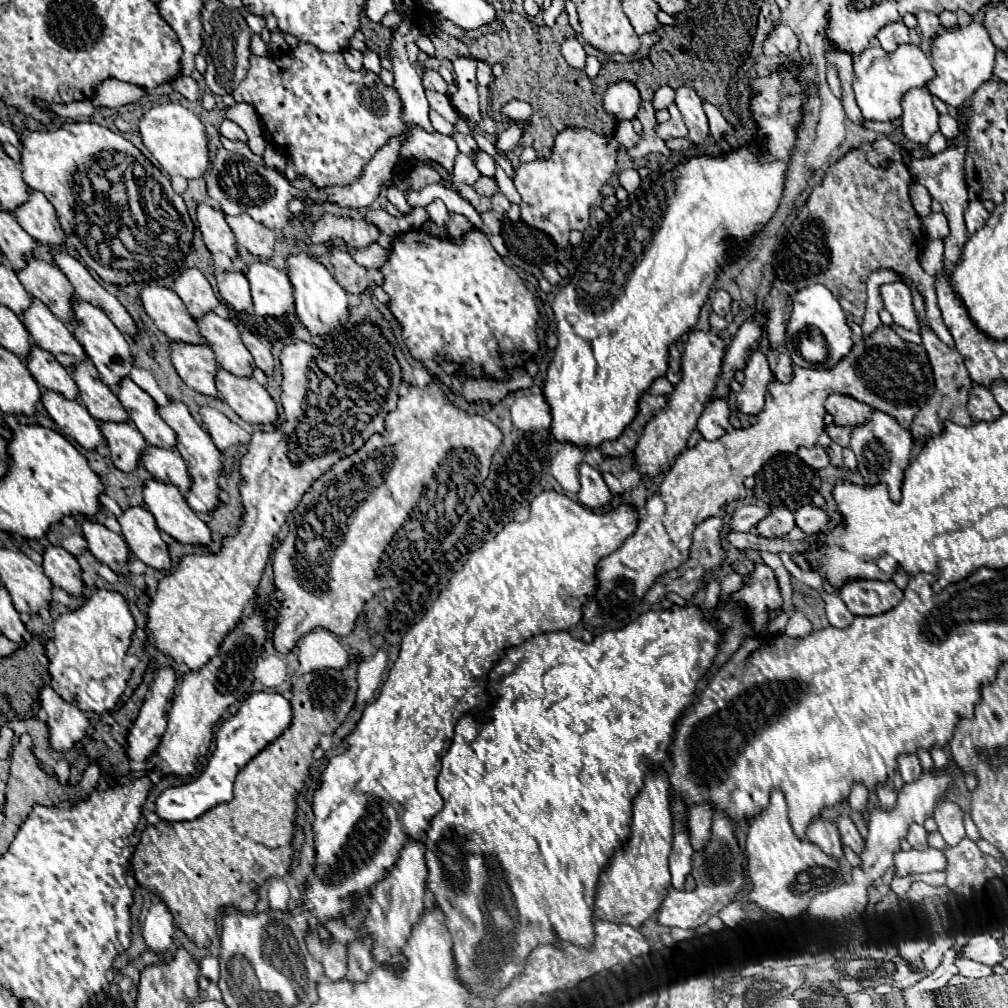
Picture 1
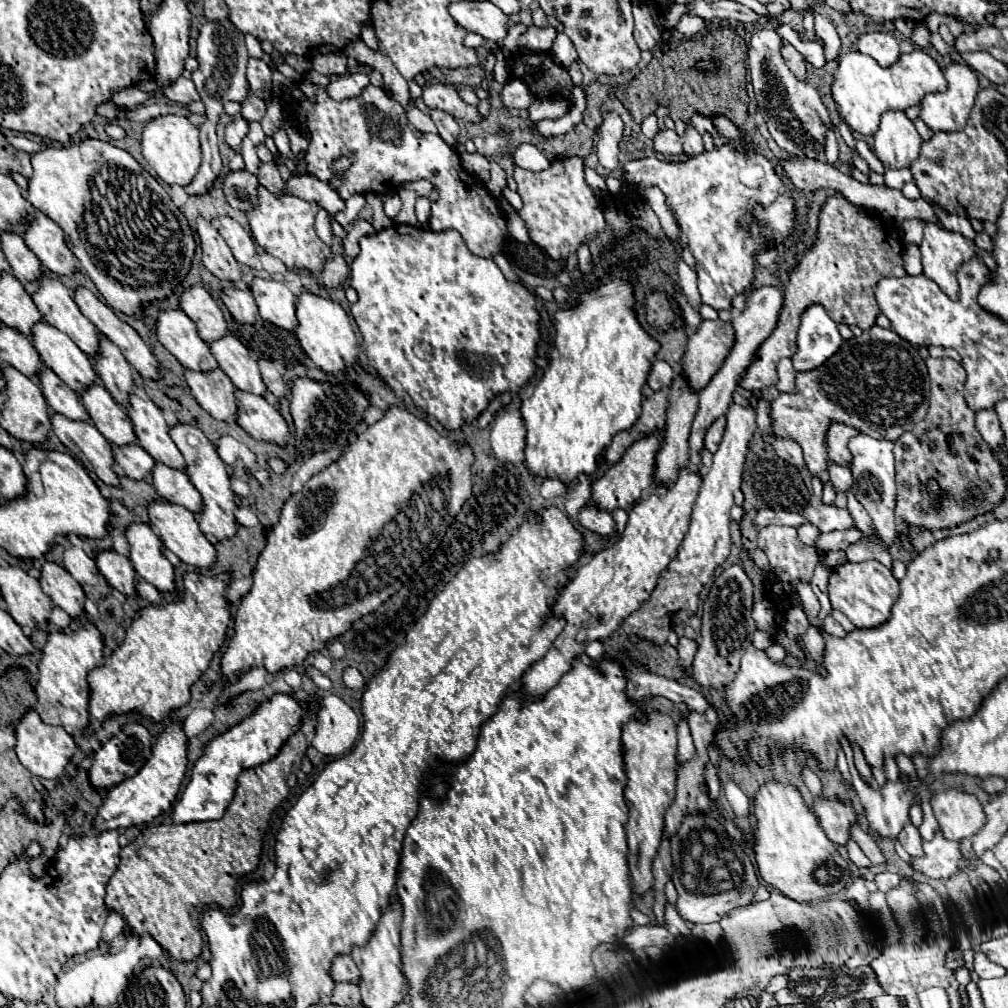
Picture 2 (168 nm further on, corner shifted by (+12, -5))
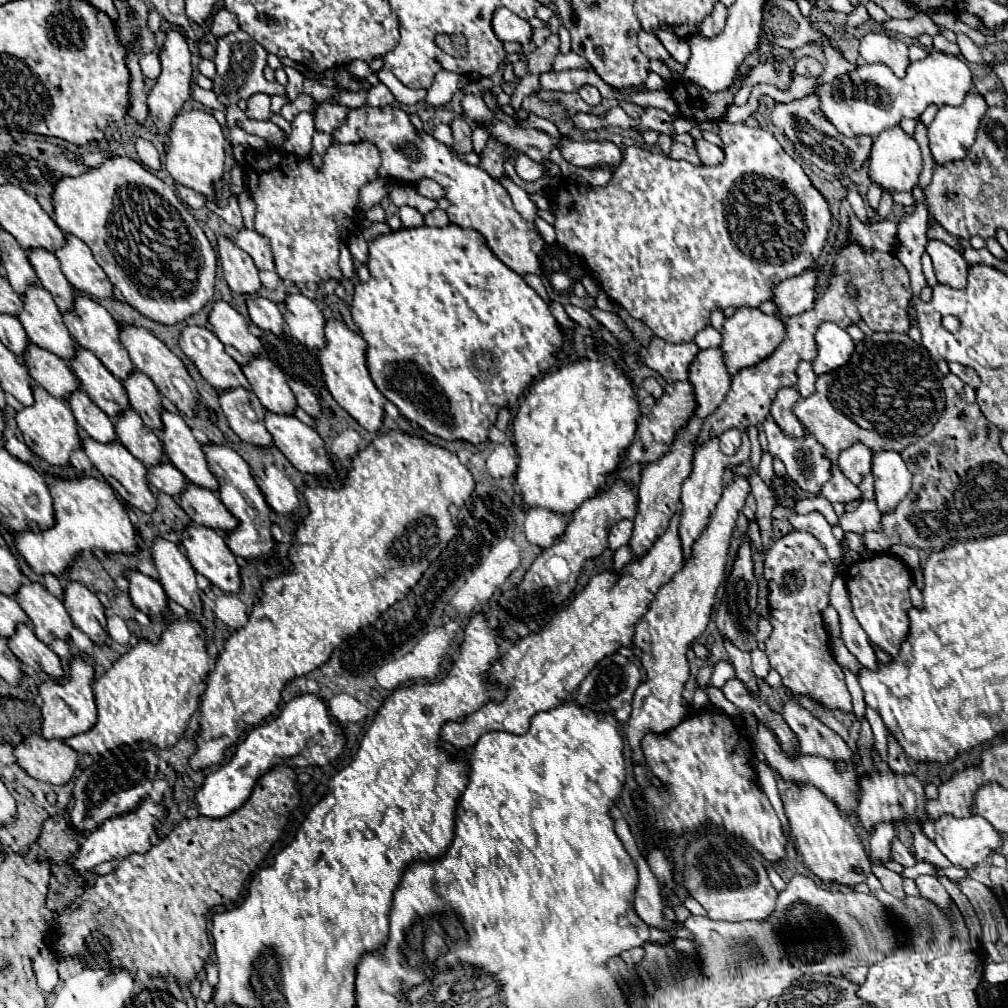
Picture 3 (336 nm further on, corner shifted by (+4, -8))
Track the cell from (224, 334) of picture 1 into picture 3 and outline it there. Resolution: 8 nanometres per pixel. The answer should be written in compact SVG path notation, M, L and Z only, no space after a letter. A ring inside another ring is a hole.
M258 356L252 358L248 366L242 368L248 382L252 384L252 392L258 400L268 408L268 412L276 414L294 414L296 398L288 388L286 374L268 358Z

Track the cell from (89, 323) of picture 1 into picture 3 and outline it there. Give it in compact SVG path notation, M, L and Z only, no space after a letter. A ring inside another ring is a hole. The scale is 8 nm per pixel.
M134 372L128 380L122 382L128 398L130 398L130 406L140 414L140 418L144 420L144 424L152 430L162 430L162 420L160 420L160 412L162 412L162 402L160 402L160 392L158 388L152 384L152 380L142 374L142 372Z

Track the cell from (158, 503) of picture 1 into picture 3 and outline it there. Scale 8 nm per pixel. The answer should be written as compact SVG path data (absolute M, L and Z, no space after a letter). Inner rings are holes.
M192 524L184 532L182 546L198 574L228 594L240 590L240 566L228 544L224 544L224 534Z

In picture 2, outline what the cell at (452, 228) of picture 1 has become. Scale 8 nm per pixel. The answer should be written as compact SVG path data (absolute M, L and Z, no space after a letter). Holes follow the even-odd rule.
M300 79L296 85L304 93L304 99L298 103L284 103L282 115L292 117L308 137L310 145L304 153L304 163L312 177L326 185L330 185L332 177L338 177L340 187L336 193L344 201L354 193L388 195L388 191L396 193L396 189L406 181L430 179L440 193L438 205L444 205L444 211L432 213L430 229L456 229L468 249L480 257L490 259L500 251L506 237L506 217L496 199L486 191L484 183L478 183L476 177L462 169L456 149L448 147L448 143L436 133L416 131L408 123L402 105L382 87L368 85L358 97L336 101L328 95L326 87L308 79ZM348 153L352 153L352 165L336 173L332 163L340 157L348 157Z

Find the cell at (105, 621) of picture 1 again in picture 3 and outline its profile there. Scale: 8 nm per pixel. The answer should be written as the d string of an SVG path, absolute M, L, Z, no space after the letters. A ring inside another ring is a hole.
M76 658L70 664L70 676L64 680L44 682L38 688L38 694L42 698L42 736L46 740L58 738L66 740L70 736L88 732L96 724L96 706L94 706L94 694L90 688L90 682L94 678L94 668L86 664L82 658Z

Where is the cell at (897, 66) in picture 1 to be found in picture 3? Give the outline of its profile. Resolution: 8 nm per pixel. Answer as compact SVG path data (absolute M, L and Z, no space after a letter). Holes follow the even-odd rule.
M932 52L926 60L912 62L904 78L894 76L894 72L884 64L864 64L852 74L818 84L814 94L820 98L820 114L834 124L840 134L848 138L860 134L876 138L882 130L894 128L902 118L918 120L928 104L960 106L970 90L972 72L966 62L952 54Z

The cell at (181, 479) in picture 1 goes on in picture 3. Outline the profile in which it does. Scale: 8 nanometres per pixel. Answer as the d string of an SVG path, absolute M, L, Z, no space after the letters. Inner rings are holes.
M190 484L180 494L178 504L198 526L222 532L232 532L232 528L236 528L236 518L228 512L228 508L224 508L224 504L220 504L220 498L206 488Z

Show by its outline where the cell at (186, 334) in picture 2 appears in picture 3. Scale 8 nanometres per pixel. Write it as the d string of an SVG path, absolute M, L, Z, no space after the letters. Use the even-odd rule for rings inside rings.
M186 326L180 334L180 348L196 364L204 380L210 382L218 392L230 388L250 390L240 364L226 354L224 344L208 328Z

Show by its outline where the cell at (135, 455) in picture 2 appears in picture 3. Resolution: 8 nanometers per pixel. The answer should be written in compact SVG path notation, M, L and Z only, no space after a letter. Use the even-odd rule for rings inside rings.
M162 462L160 466L152 466L148 470L148 482L168 496L180 496L184 488L188 488L188 478L170 462Z

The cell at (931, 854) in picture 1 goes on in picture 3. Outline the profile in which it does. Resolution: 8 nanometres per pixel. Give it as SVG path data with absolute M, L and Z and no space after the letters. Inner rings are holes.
M940 816L936 824L936 846L954 866L976 866L996 852L1002 844L1002 834L982 816L954 818Z

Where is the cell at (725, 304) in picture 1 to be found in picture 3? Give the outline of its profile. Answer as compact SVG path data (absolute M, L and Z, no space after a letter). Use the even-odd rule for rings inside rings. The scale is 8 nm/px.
M720 122L720 132L722 132L722 144L724 144L724 154L726 160L718 166L694 166L686 160L674 160L664 154L654 154L648 150L642 150L638 146L628 146L626 156L622 164L614 170L614 178L608 182L608 186L586 186L586 184L568 184L556 194L556 200L552 204L554 216L556 216L556 238L560 244L564 244L570 252L582 254L584 260L588 262L588 268L592 276L598 280L600 288L636 320L642 320L650 330L664 338L666 342L692 342L694 336L710 324L710 314L714 310L724 310L728 306L742 308L742 306L760 306L762 302L774 298L774 288L778 282L798 276L804 270L808 270L818 256L822 254L828 232L832 228L832 212L830 204L824 198L824 194L810 182L806 176L804 168L800 166L798 160L790 158L780 142L766 130L762 128L748 128L742 122L738 124L728 124Z

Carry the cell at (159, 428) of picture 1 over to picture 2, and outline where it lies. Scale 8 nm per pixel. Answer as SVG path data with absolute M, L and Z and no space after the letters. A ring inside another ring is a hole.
M130 393L126 413L134 425L134 433L138 437L140 447L148 455L152 455L156 461L174 469L186 467L182 453L178 451L178 447L168 435L168 425L160 409L152 401L142 399L136 393Z

